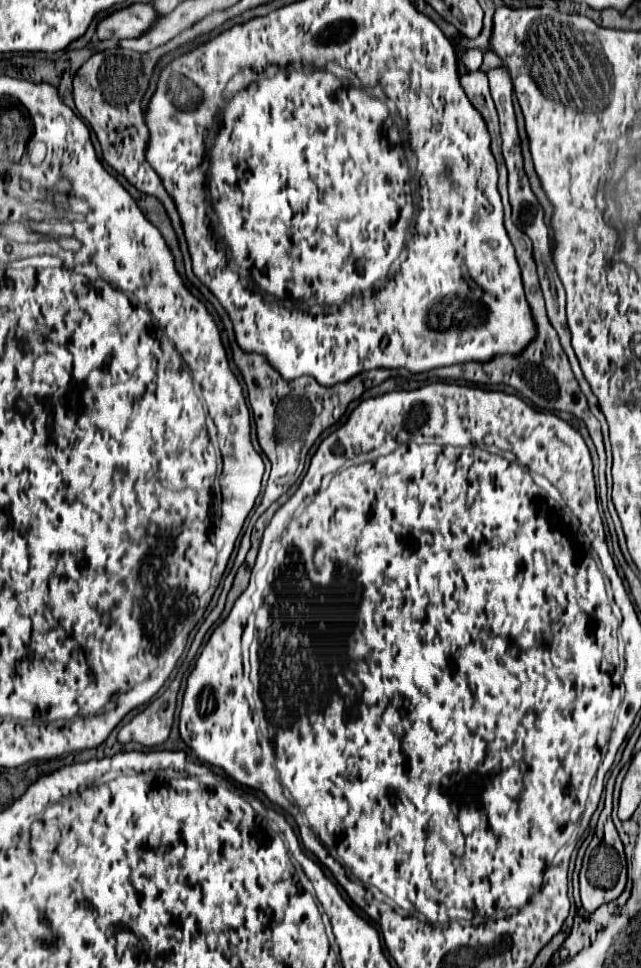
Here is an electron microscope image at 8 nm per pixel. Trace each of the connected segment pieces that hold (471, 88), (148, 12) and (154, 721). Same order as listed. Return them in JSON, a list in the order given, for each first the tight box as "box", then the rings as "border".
[{"box":[460,72,506,176],"border":[[[474,72],[474,74],[464,74],[460,78],[460,84],[466,92],[466,96],[470,98],[470,102],[482,112],[486,124],[488,124],[488,130],[490,130],[490,136],[492,136],[492,152],[496,156],[496,162],[498,162],[498,174],[500,176],[506,176],[506,164],[504,164],[504,158],[502,158],[502,138],[500,138],[500,126],[498,126],[498,114],[496,114],[496,108],[494,108],[494,102],[492,102],[492,96],[490,96],[490,88],[488,88],[488,78],[484,72]]]},{"box":[96,4,158,40],"border":[[[130,4],[102,18],[96,26],[96,36],[100,40],[136,38],[136,34],[144,34],[144,30],[148,30],[156,16],[158,14],[152,10],[150,4]]]},{"box":[118,678,180,746],"border":[[[176,678],[162,696],[152,700],[142,712],[138,712],[126,726],[118,732],[118,742],[140,742],[144,746],[162,744],[172,728],[174,712],[176,712],[176,696],[178,696],[180,680]]]}]

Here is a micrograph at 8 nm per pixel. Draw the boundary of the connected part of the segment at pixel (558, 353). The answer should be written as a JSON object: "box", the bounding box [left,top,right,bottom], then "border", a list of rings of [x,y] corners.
{"box":[430,324,606,458],"border":[[[538,324],[538,336],[536,340],[518,356],[500,356],[494,358],[492,362],[486,364],[464,364],[464,366],[448,366],[448,368],[436,368],[430,372],[432,378],[448,378],[448,380],[470,380],[474,384],[508,384],[516,388],[524,398],[528,398],[534,406],[550,412],[570,412],[584,420],[594,446],[598,450],[600,458],[606,458],[604,454],[604,442],[602,442],[602,432],[600,432],[600,422],[594,418],[594,414],[588,410],[588,402],[572,374],[568,356],[564,354],[558,334],[550,324]]]}

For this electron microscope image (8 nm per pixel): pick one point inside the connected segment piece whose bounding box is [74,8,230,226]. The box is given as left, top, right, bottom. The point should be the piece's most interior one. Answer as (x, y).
(107, 89)

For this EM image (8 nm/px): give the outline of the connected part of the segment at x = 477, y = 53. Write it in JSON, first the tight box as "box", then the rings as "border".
{"box":[462,48,482,72],"border":[[[472,48],[462,54],[462,62],[468,66],[468,72],[480,69],[480,60],[482,58],[482,50],[479,48]]]}

